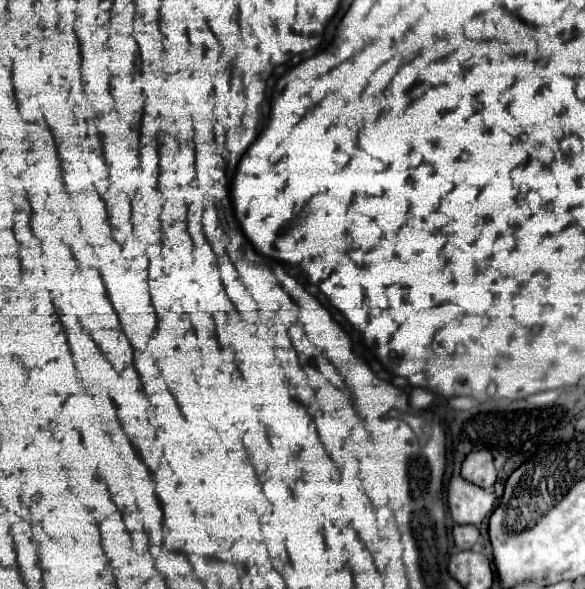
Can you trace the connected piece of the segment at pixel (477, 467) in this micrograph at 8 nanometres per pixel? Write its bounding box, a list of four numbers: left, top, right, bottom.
[461,450,497,488]

